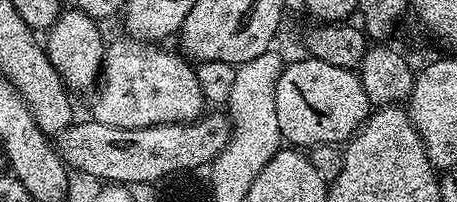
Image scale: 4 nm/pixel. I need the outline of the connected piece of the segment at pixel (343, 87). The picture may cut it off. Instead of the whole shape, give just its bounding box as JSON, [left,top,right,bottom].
[275,58,371,150]

